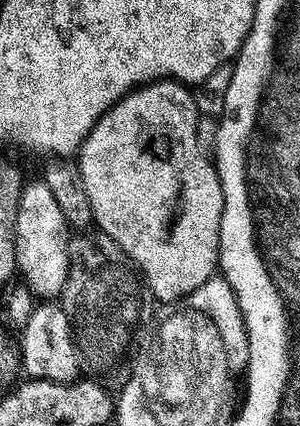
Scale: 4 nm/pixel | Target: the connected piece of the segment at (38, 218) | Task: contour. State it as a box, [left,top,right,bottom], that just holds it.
[16,181,70,301]

